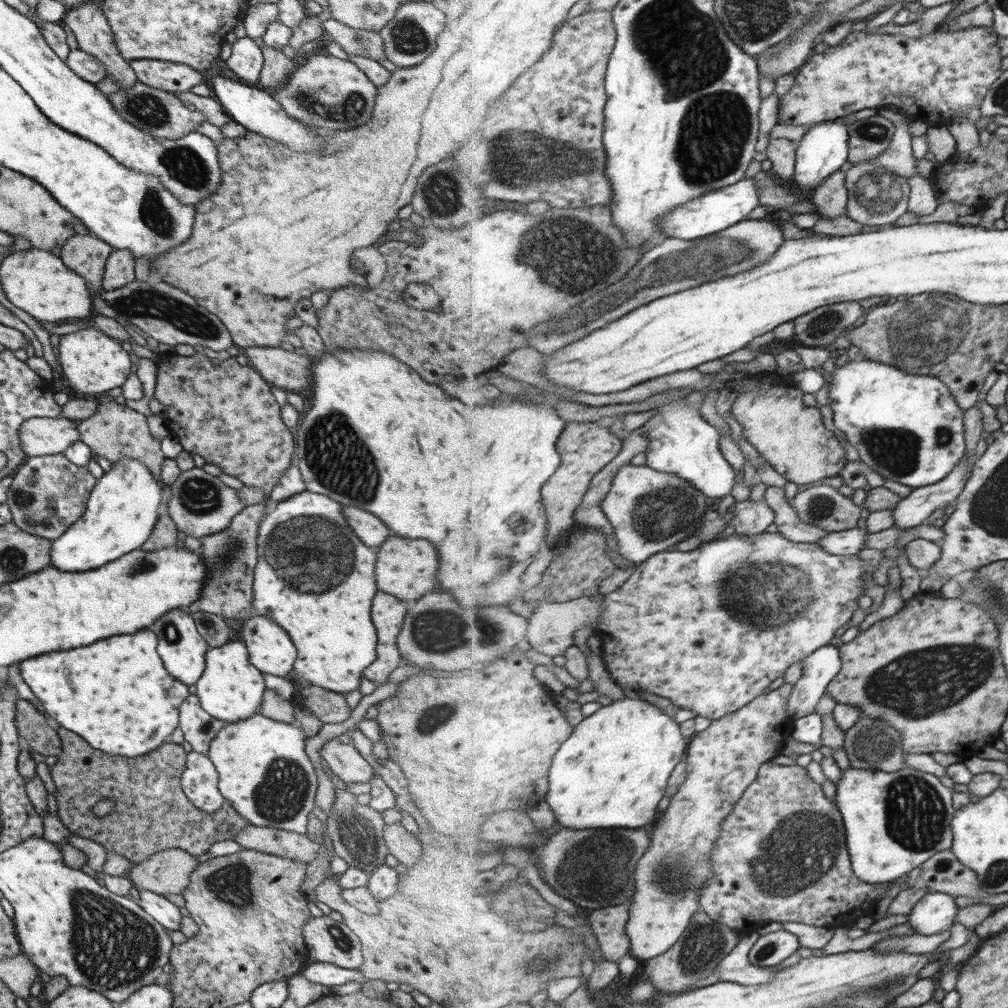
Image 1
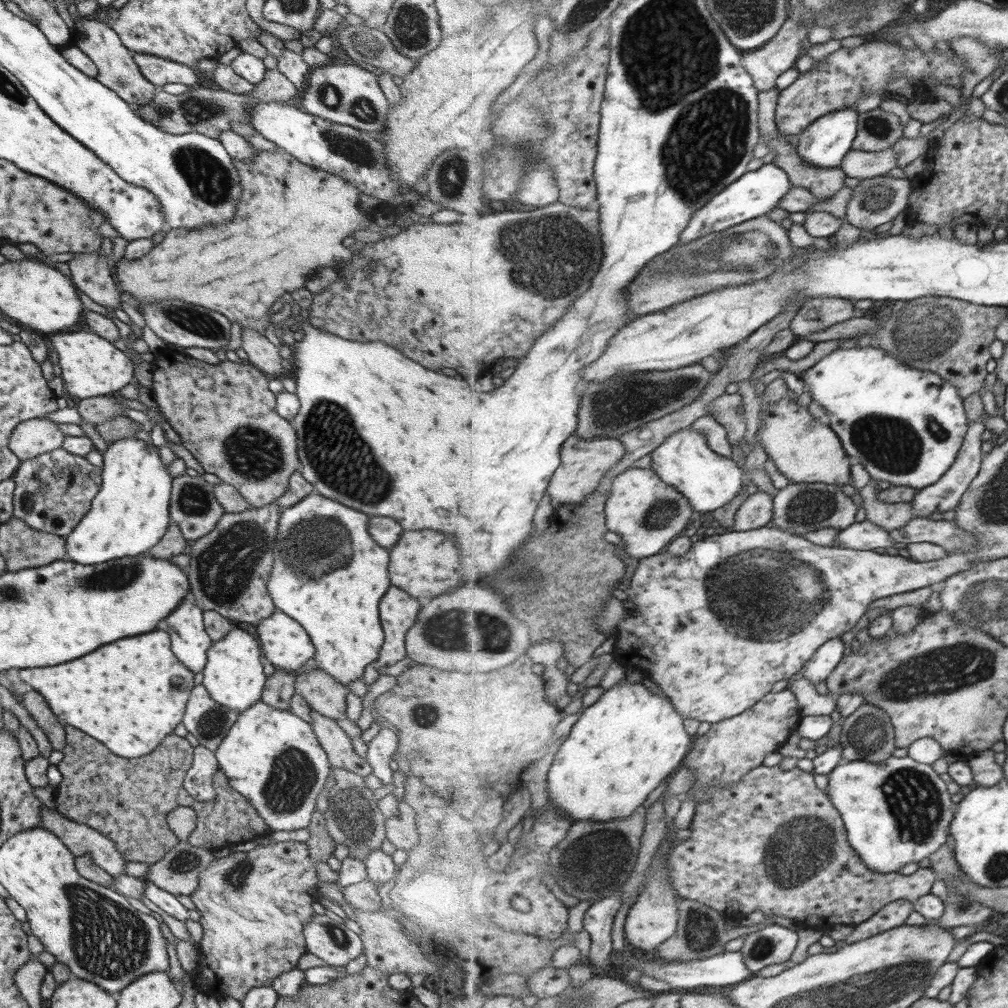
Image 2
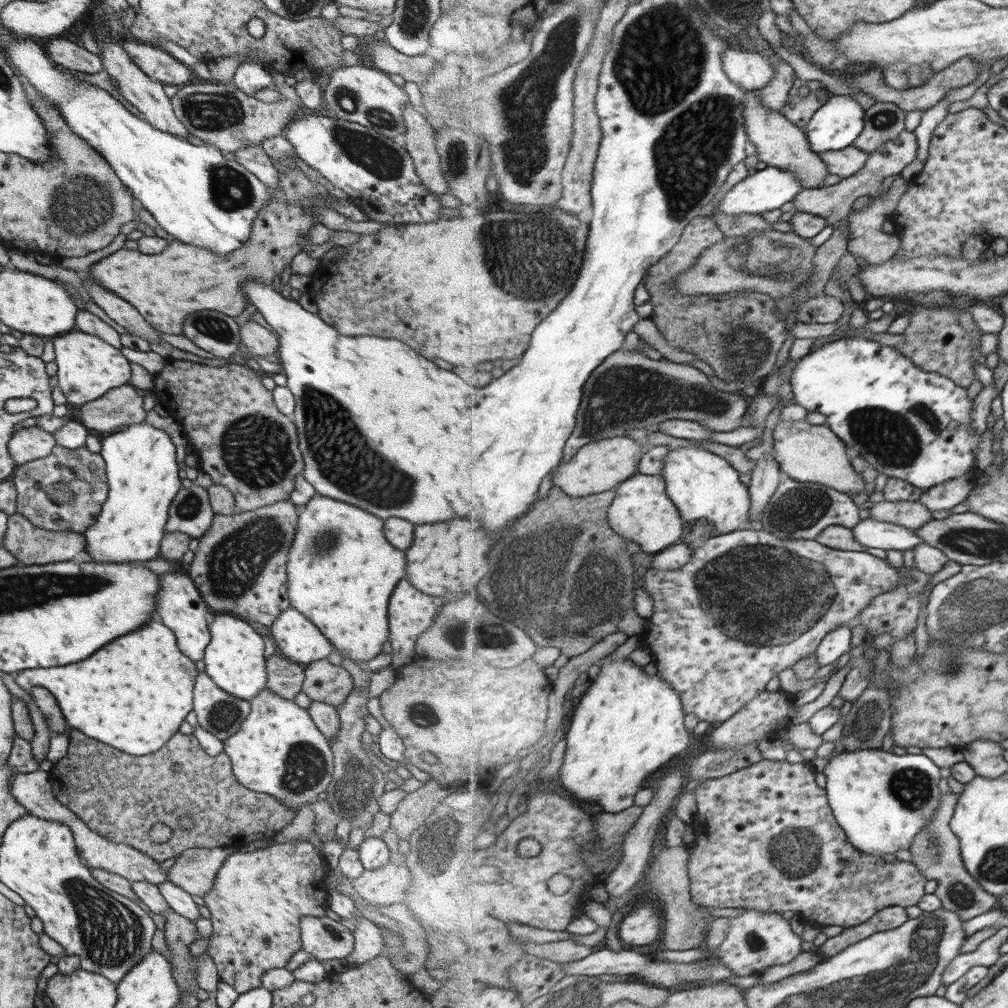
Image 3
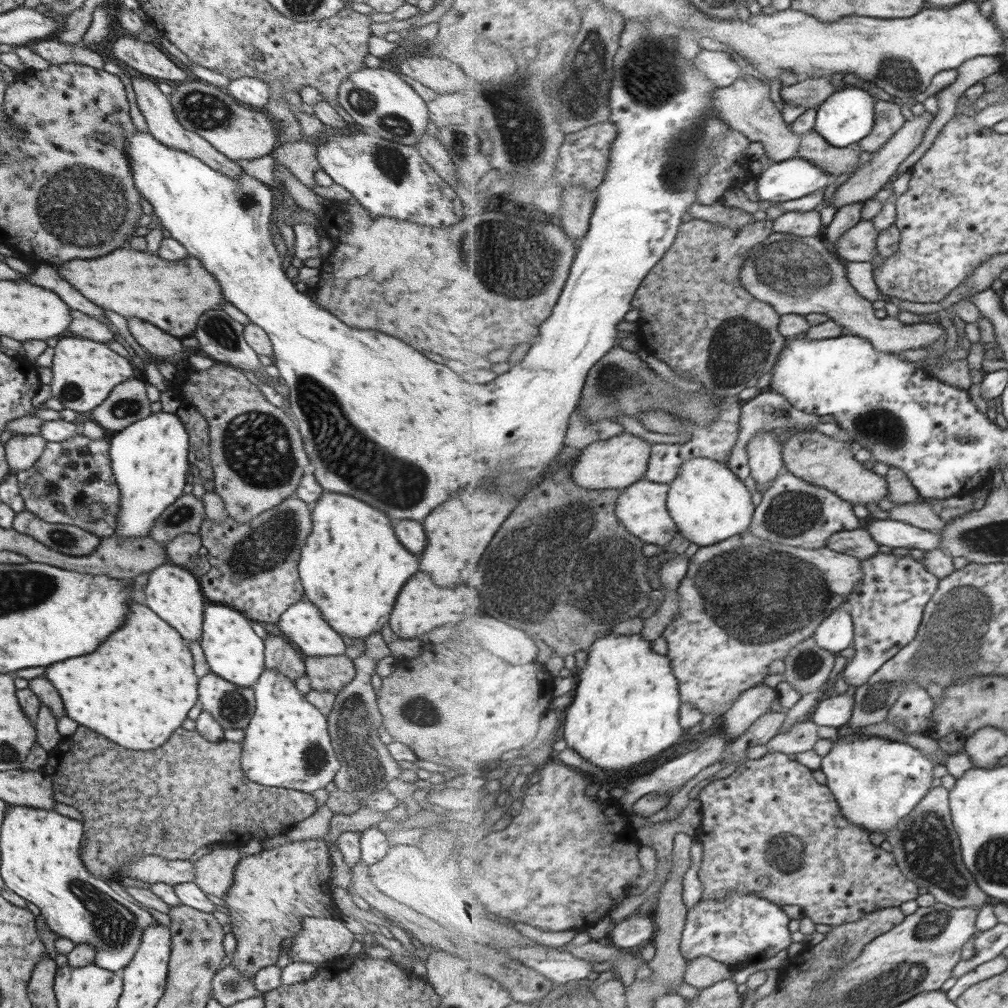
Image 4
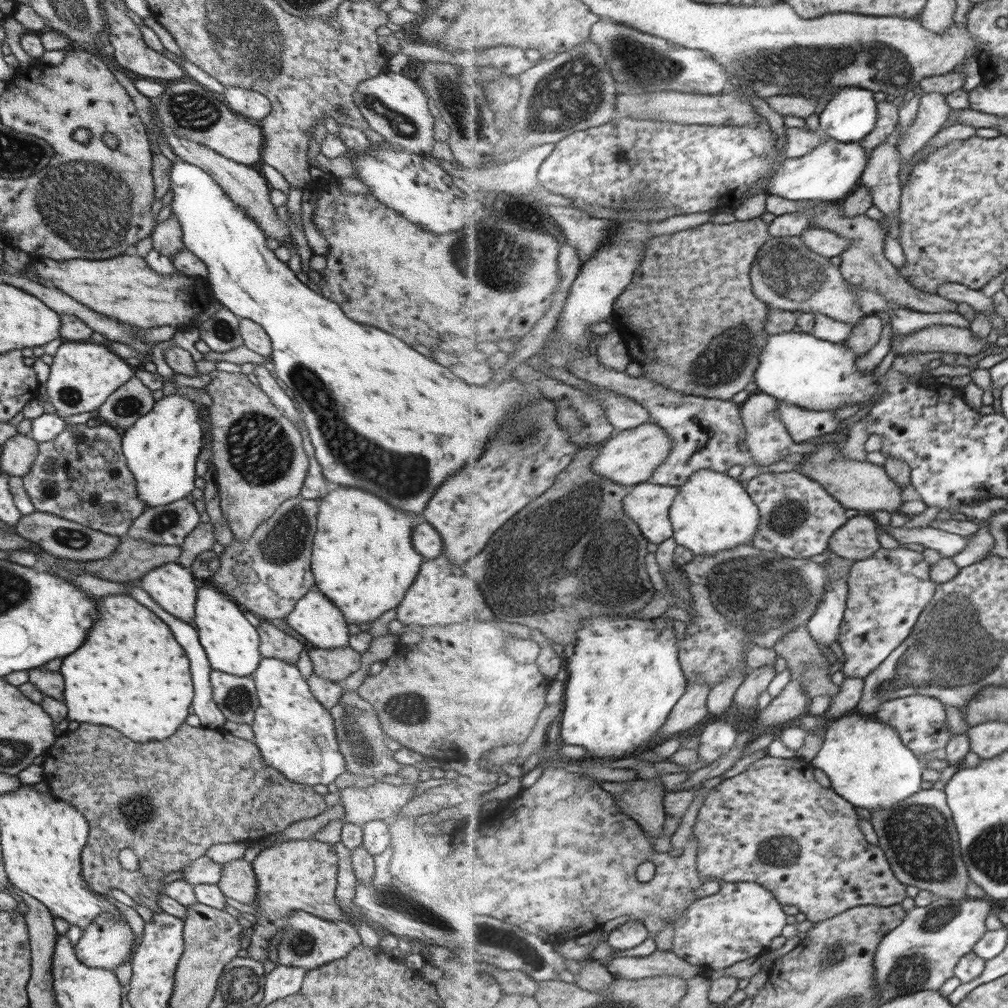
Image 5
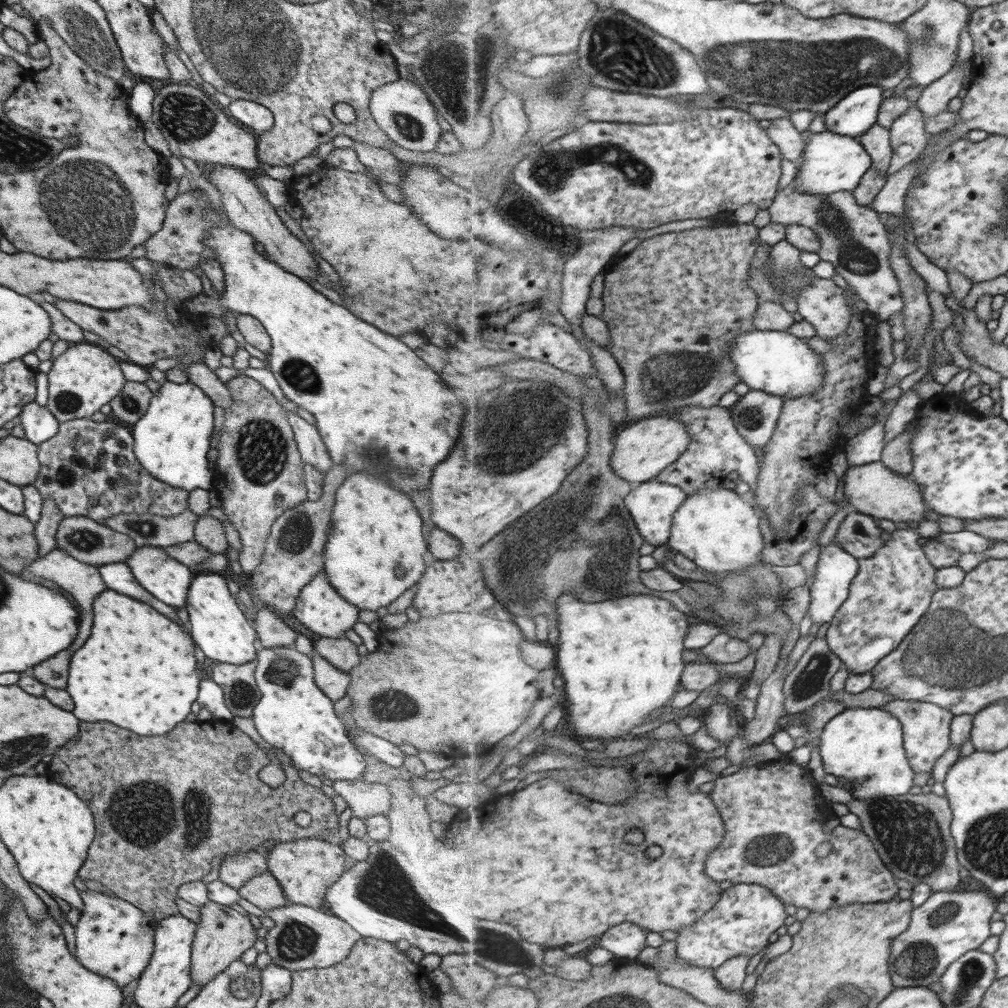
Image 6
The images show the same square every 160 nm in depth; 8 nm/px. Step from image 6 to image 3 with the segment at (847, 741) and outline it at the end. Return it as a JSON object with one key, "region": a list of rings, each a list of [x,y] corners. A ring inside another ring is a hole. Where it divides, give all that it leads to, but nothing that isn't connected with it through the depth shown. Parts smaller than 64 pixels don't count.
{"region":[[[858,749],[856,751],[844,750],[838,756],[835,756],[826,767],[825,775],[827,776],[827,789],[829,790],[829,798],[831,805],[835,810],[835,815],[839,819],[839,823],[845,828],[851,841],[864,852],[873,855],[886,856],[886,854],[896,854],[900,850],[911,850],[912,843],[916,841],[917,836],[933,823],[937,810],[943,801],[942,788],[942,768],[930,755],[924,754],[919,750],[910,750],[905,755],[895,754],[893,751],[883,749]]]}

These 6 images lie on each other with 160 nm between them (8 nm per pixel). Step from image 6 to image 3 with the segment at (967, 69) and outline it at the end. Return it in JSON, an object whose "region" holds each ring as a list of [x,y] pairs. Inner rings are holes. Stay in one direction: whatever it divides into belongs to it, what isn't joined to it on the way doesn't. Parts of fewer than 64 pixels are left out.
{"region":[[[904,131],[897,139],[892,139],[882,145],[870,158],[868,166],[864,170],[860,170],[856,176],[843,179],[843,181],[830,187],[822,188],[806,188],[794,202],[796,208],[800,211],[812,213],[822,216],[828,220],[828,224],[833,230],[838,230],[841,224],[850,218],[850,214],[854,212],[856,200],[867,196],[871,198],[879,193],[882,189],[882,183],[890,176],[901,175],[906,166],[910,166],[916,158],[918,158],[918,138],[912,131]]]}

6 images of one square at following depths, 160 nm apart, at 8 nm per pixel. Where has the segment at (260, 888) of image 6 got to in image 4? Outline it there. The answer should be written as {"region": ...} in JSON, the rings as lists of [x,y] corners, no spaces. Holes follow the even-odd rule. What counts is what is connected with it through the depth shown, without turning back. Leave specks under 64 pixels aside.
{"region":[[[221,847],[220,849],[210,851],[210,853],[207,853],[204,857],[201,857],[195,862],[197,878],[195,878],[194,882],[207,895],[213,894],[214,896],[223,898],[234,884],[235,868],[238,866],[240,859],[241,855],[236,847],[231,849],[228,849],[228,847]]]}

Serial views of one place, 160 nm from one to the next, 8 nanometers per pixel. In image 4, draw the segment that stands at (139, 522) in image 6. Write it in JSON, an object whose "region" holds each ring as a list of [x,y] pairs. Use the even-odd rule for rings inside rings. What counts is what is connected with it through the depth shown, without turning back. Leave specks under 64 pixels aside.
{"region":[[[192,493],[183,494],[156,518],[149,536],[166,544],[179,534],[198,533],[206,518],[203,499],[198,499]]]}

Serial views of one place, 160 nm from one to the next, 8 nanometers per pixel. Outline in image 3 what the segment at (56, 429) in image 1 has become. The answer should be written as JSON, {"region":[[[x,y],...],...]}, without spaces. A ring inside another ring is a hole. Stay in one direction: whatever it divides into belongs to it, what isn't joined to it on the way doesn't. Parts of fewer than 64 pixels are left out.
{"region":[[[36,425],[14,433],[7,447],[10,456],[19,467],[26,462],[48,456],[55,446],[53,434]]]}

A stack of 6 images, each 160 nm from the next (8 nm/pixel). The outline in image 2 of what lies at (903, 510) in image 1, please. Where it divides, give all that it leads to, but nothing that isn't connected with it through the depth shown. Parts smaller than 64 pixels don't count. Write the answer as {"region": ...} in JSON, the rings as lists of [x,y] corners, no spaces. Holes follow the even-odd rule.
{"region":[[[988,414],[982,415],[978,420],[971,423],[971,428],[968,434],[968,441],[965,443],[964,448],[960,451],[959,460],[947,472],[943,480],[932,485],[931,487],[923,488],[912,502],[915,504],[915,511],[917,516],[928,517],[936,512],[950,512],[950,510],[957,510],[963,502],[964,495],[972,486],[972,483],[978,478],[980,471],[983,467],[983,460],[985,454],[982,452],[982,443],[984,442],[984,432],[988,430],[987,425]]]}

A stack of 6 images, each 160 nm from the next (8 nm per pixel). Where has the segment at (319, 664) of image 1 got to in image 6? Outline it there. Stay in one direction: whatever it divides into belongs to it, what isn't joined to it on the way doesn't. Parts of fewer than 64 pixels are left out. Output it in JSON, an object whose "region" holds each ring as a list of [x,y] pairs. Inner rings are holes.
{"region":[[[368,471],[351,472],[338,487],[329,522],[329,537],[324,551],[324,572],[345,601],[360,609],[376,611],[394,602],[424,574],[424,552],[428,552],[422,518],[412,500],[392,486],[388,477]]]}

